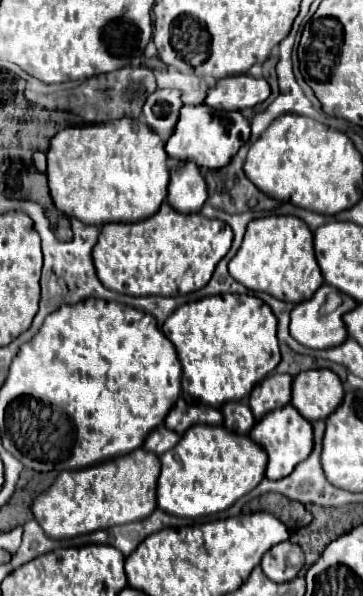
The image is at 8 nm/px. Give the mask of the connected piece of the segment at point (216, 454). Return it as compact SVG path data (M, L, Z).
M194 425L166 455L160 455L158 509L176 517L204 517L228 509L236 499L250 493L266 471L266 453L248 435L234 435L222 425Z

